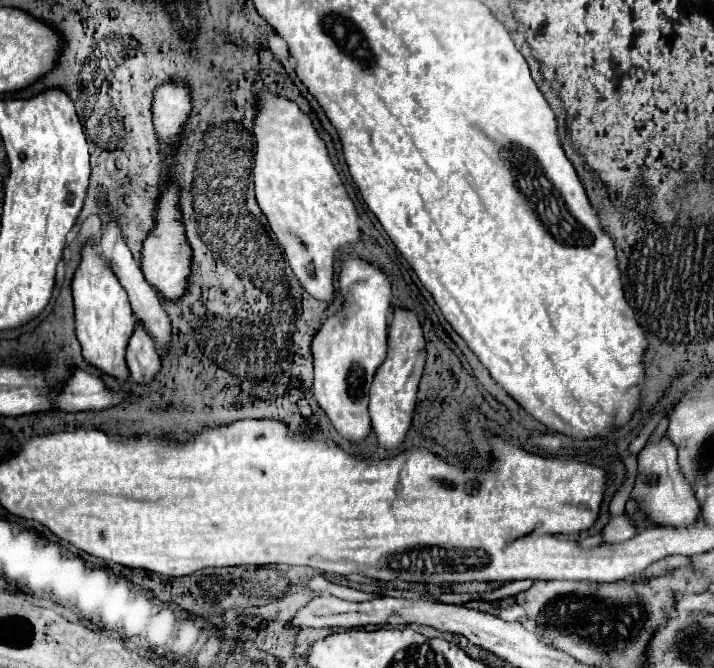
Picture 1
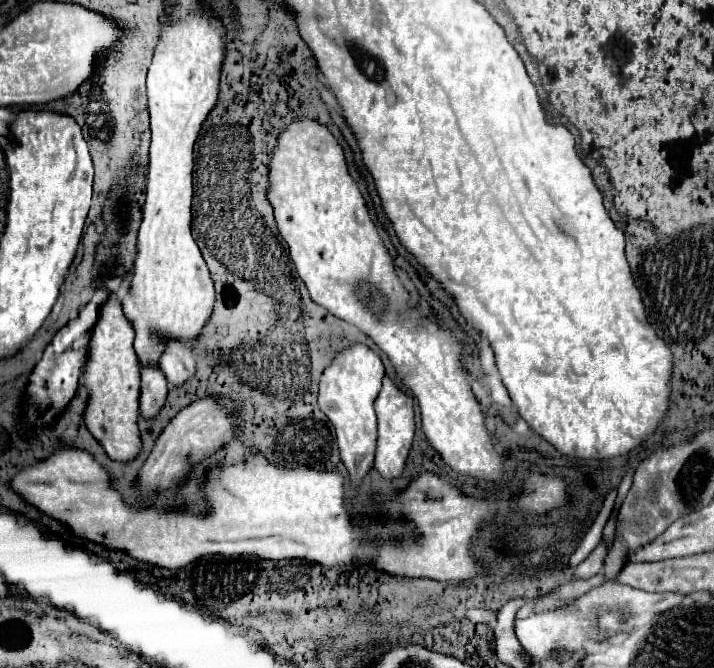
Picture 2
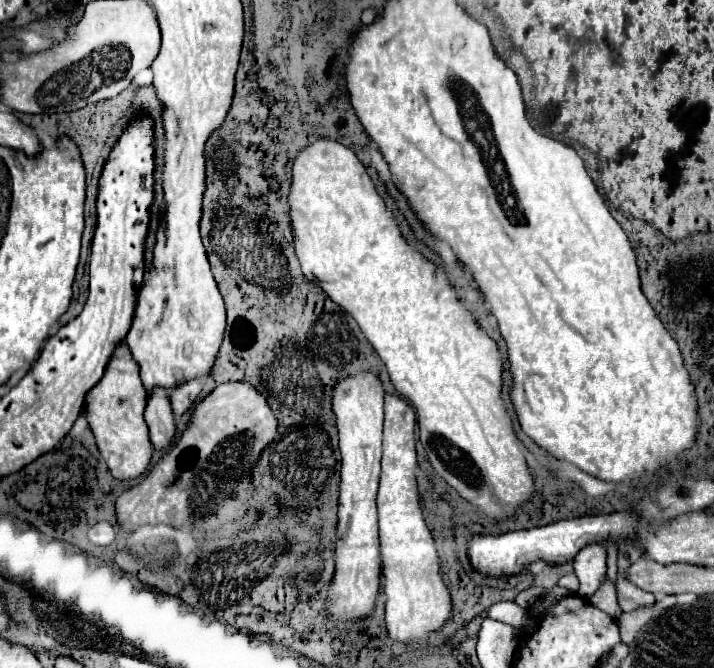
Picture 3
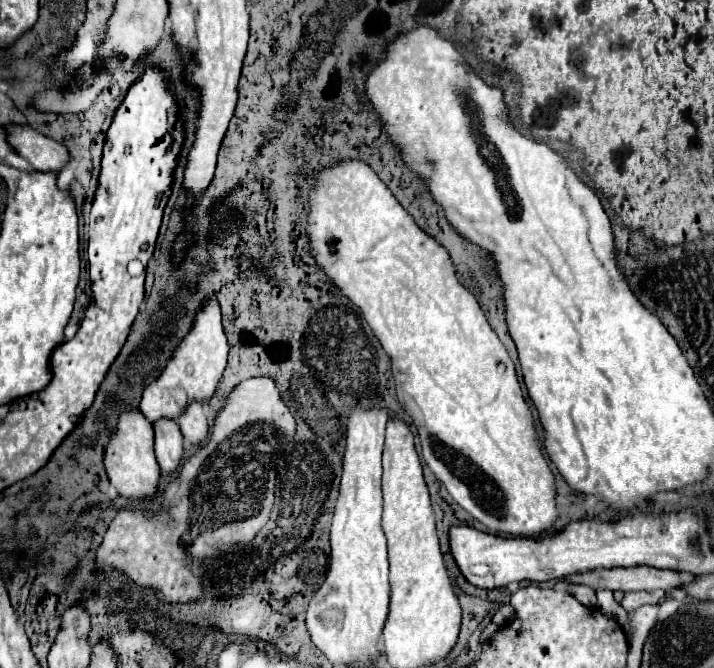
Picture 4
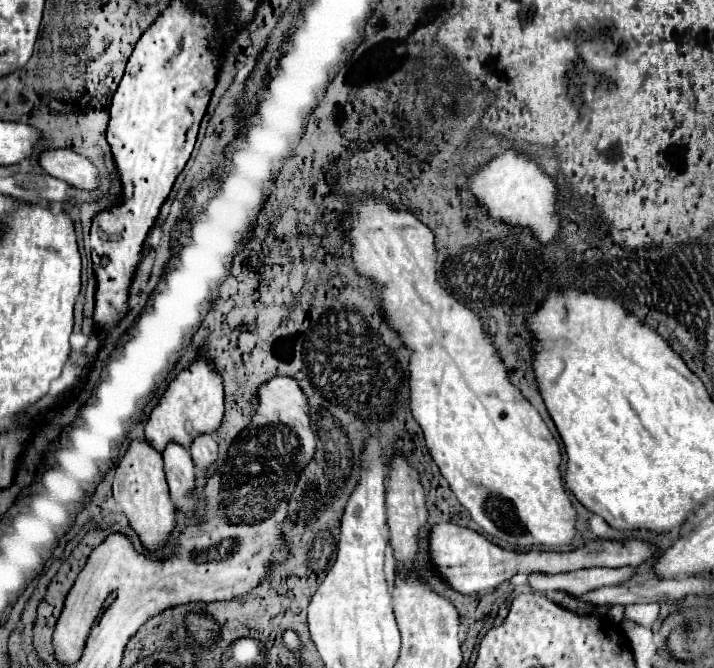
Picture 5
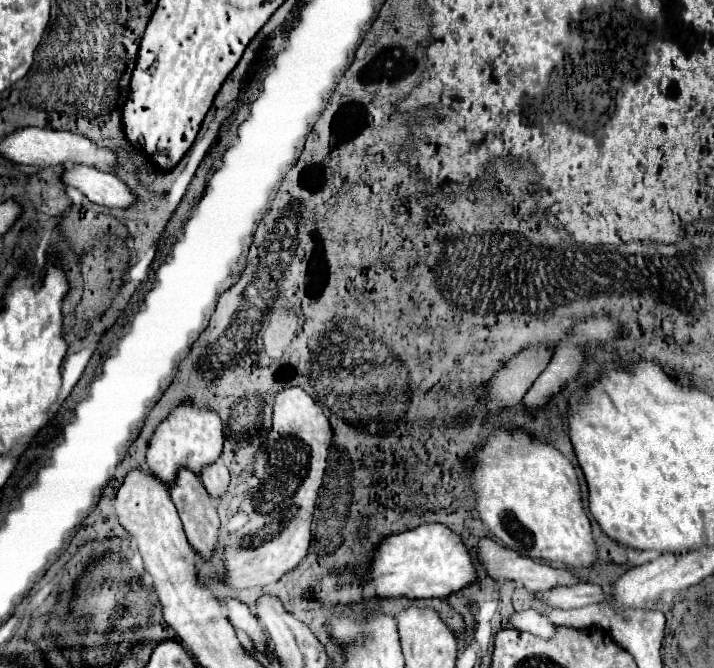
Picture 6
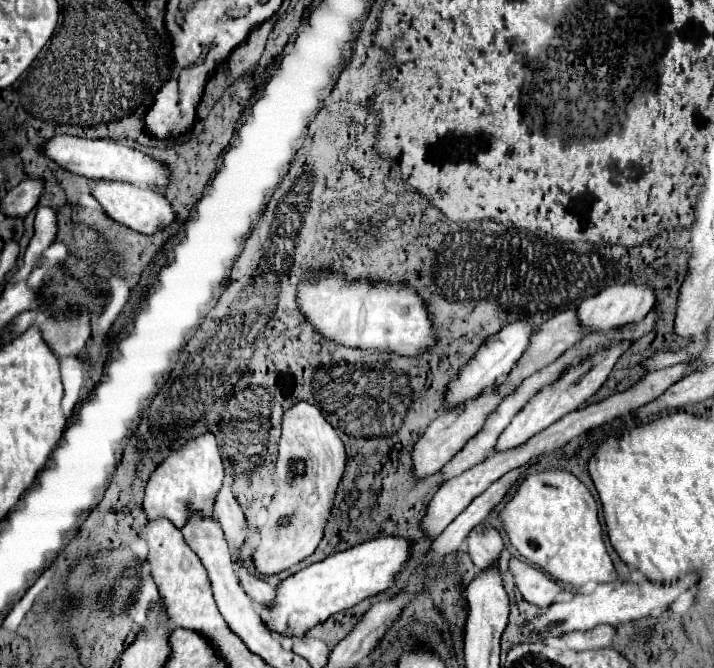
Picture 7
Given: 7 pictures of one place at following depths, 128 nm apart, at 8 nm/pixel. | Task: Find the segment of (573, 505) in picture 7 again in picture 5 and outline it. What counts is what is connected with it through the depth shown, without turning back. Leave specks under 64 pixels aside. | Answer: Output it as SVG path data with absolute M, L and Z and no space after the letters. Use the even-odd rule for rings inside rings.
M366 198L350 210L344 228L346 240L352 246L356 272L376 282L388 322L400 330L404 342L412 348L410 408L424 430L432 460L438 464L460 504L486 534L516 548L562 550L562 546L574 546L578 514L570 504L560 476L560 446L538 416L536 408L508 382L506 368L478 316L438 284L434 276L434 234L410 212L398 212L384 200Z

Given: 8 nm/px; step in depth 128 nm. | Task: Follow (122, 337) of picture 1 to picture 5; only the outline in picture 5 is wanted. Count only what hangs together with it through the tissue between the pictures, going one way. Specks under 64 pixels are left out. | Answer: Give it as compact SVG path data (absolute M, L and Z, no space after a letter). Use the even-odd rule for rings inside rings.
M146 440L132 442L114 474L114 500L138 534L146 552L158 552L176 528L176 508L168 494L162 454L148 448Z

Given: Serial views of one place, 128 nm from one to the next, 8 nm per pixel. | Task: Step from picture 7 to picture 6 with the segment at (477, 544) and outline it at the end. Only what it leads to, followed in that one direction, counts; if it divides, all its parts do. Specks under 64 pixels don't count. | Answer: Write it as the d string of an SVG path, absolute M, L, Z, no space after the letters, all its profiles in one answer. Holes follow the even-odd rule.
M480 538L478 560L492 578L508 578L528 590L548 590L556 584L576 584L578 580L560 568L538 564L518 552L496 544L492 538Z

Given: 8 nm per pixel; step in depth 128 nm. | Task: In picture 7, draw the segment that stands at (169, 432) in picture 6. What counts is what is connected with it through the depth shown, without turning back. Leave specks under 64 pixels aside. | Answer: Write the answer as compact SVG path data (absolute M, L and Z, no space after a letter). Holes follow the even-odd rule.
M210 432L198 436L196 440L188 440L188 444L178 450L170 452L170 456L156 468L156 472L150 476L144 496L144 514L148 520L156 518L168 518L172 524L182 530L190 516L202 516L202 518L214 518L214 502L216 494L222 488L224 480L224 468L220 450L216 446L216 440Z

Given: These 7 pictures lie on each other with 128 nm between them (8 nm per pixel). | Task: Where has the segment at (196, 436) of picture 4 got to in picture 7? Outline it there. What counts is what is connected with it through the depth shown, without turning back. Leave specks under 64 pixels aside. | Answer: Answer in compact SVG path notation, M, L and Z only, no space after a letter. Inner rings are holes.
M224 484L222 492L216 496L214 512L216 512L216 520L220 522L220 526L224 530L226 540L230 542L232 550L240 556L240 550L242 550L246 536L248 536L248 524L246 524L242 508L234 500L228 484Z

